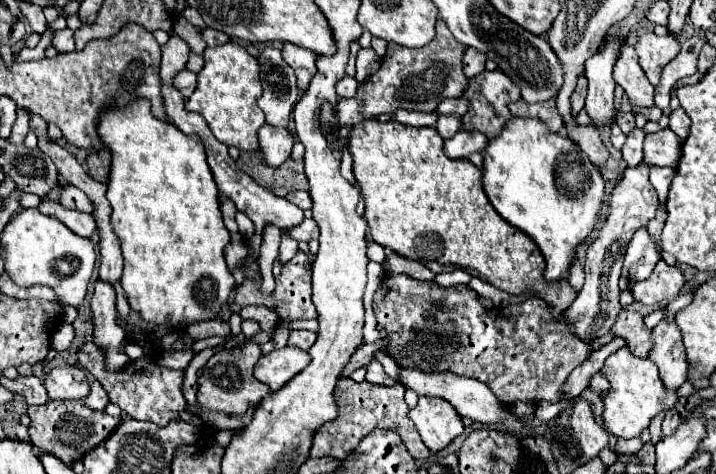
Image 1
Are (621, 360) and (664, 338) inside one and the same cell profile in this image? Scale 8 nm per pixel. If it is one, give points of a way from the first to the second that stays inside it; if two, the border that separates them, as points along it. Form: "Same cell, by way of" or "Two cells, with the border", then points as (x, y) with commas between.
Two cells, with the border (648, 357), (657, 365), (657, 368), (660, 370), (660, 377), (662, 378), (664, 385), (669, 390), (677, 389)

